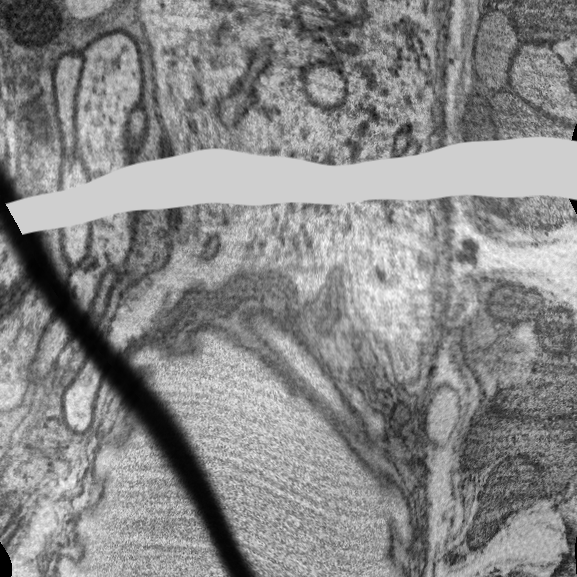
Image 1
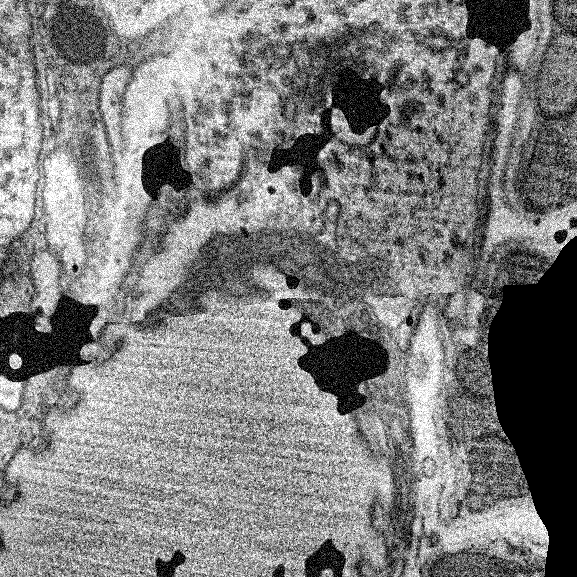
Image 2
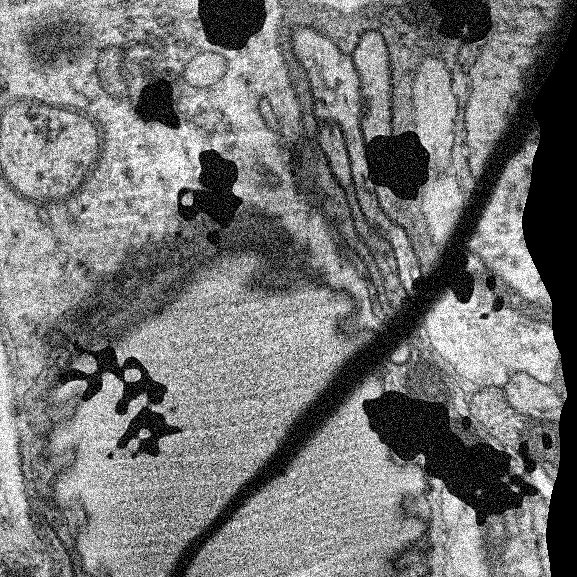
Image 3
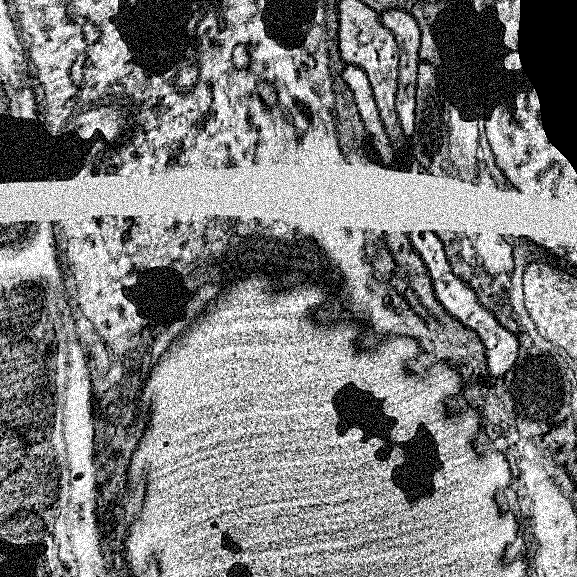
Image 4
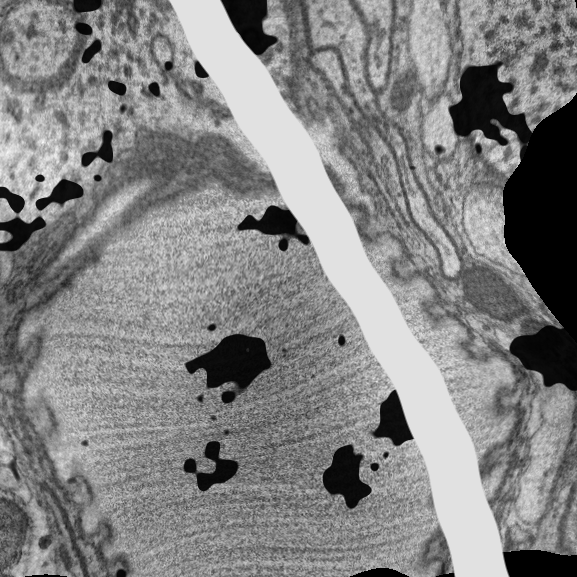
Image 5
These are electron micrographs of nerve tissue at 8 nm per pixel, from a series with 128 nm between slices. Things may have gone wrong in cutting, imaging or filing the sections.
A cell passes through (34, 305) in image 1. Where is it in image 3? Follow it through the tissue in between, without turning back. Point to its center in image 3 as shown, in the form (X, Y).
(480, 341)

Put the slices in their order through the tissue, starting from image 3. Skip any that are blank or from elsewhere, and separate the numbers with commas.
3, 5, 4, 2, 1

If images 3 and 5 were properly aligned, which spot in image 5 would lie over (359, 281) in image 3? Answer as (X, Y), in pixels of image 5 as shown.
(355, 169)

